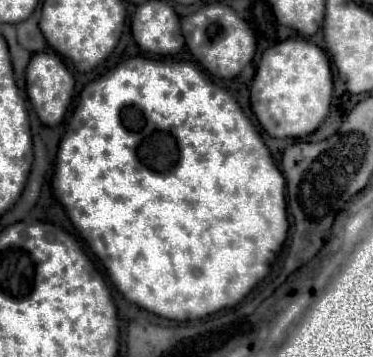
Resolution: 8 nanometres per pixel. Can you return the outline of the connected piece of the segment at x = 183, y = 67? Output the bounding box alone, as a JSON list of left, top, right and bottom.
[52,35,288,322]

